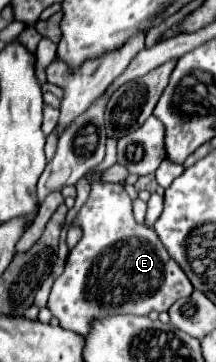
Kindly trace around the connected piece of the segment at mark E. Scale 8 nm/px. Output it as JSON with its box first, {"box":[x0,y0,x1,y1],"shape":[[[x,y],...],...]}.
{"box":[47,138,193,334],"shape":[[[107,138],[105,160],[95,170],[89,170],[91,194],[75,218],[83,228],[83,238],[69,252],[65,270],[55,280],[47,302],[47,308],[59,318],[61,326],[77,334],[89,332],[91,318],[113,314],[147,316],[151,310],[165,312],[175,300],[193,292],[189,278],[167,254],[157,234],[135,222],[125,188],[101,180],[101,174],[115,164],[115,142],[115,138]]]}

